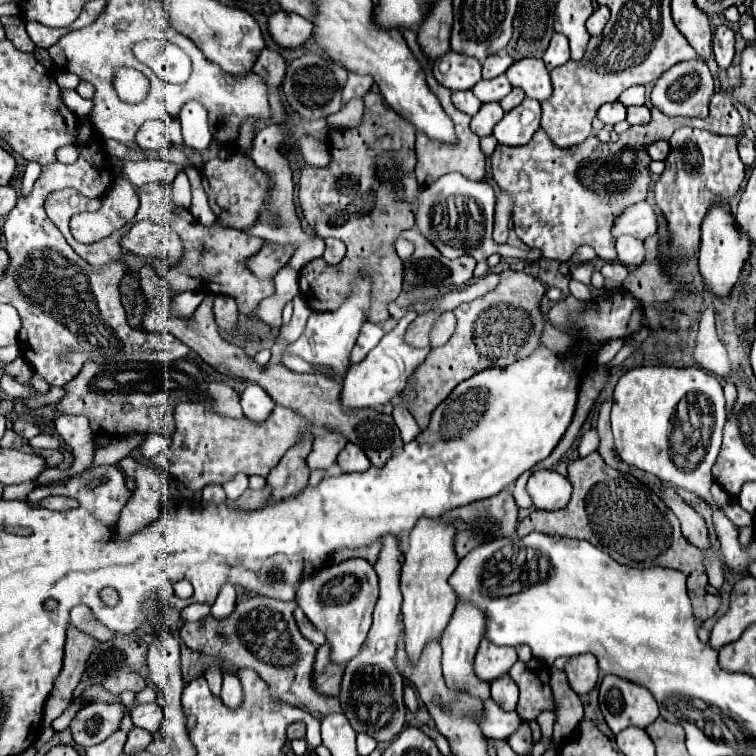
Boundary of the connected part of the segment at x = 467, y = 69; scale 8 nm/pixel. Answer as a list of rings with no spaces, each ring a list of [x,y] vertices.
[[[450,50],[434,62],[432,74],[438,80],[438,84],[456,92],[456,90],[470,90],[476,82],[480,82],[482,80],[480,70],[482,66],[476,58],[466,58]]]

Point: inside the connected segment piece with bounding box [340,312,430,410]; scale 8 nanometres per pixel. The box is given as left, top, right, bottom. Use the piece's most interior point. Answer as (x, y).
(383, 374)

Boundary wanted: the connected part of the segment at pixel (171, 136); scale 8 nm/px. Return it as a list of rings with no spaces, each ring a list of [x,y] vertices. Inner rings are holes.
[[[170,120],[166,126],[166,134],[170,144],[182,144],[182,132],[180,132],[180,122],[178,120]]]

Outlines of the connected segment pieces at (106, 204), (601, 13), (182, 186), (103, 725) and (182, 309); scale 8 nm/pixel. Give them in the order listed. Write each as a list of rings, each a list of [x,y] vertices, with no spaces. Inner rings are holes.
[[[114,181],[102,198],[102,208],[98,212],[72,216],[70,232],[78,242],[98,242],[128,224],[136,216],[136,210],[136,188],[130,181]]]
[[[598,6],[598,8],[594,10],[594,14],[592,14],[592,16],[588,18],[588,22],[586,22],[588,32],[590,32],[592,36],[602,34],[602,30],[604,30],[608,18],[610,18],[610,10],[608,10],[606,6]]]
[[[180,172],[172,182],[172,206],[176,208],[190,208],[190,182],[186,172]]]
[[[92,702],[92,704],[84,706],[70,722],[72,738],[82,748],[100,744],[118,730],[122,716],[124,716],[122,704]]]
[[[182,292],[178,296],[174,296],[174,314],[182,314],[182,318],[188,318],[196,308],[198,304],[204,300],[204,292]]]

